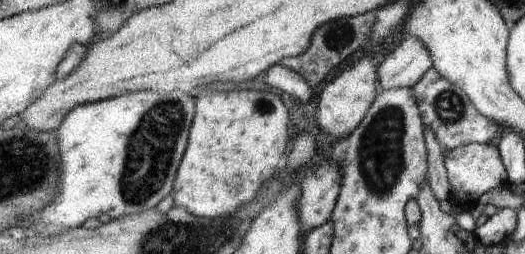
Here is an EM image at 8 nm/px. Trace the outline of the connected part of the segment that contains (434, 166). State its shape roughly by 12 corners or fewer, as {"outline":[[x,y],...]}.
{"outline":[[424,128],[428,151],[428,184],[439,202],[451,201],[444,166],[445,150]]}

